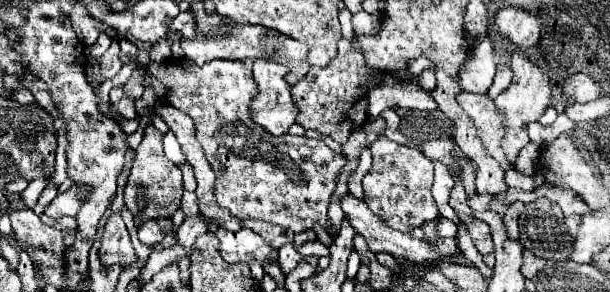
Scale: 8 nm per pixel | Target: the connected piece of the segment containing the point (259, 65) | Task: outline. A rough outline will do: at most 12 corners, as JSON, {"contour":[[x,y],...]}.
{"contour":[[257,59],[253,121],[279,137],[299,115],[287,67]]}

